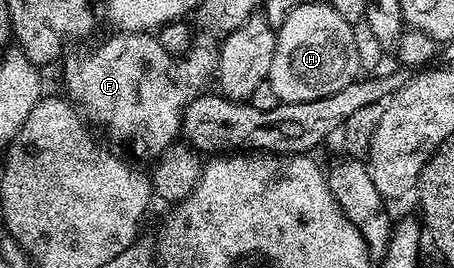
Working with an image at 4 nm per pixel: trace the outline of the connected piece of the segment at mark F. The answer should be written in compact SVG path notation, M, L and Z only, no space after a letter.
M147 32L111 35L85 56L69 55L63 61L67 99L77 105L97 129L108 128L110 135L125 136L128 140L137 135L136 148L141 158L155 162L166 146L177 143L188 103L201 95L208 83L213 83L217 49L196 42L185 55L175 57L162 50L159 39Z

